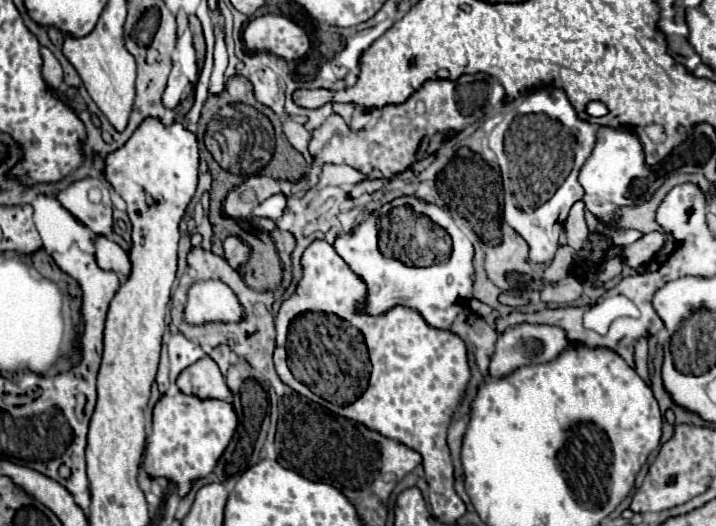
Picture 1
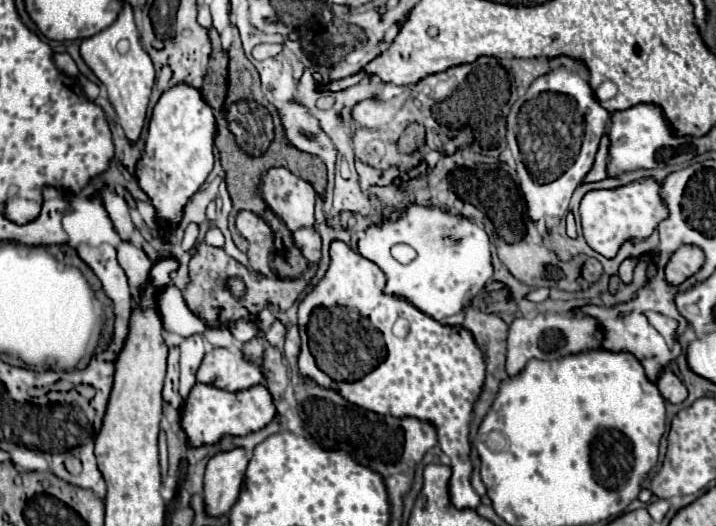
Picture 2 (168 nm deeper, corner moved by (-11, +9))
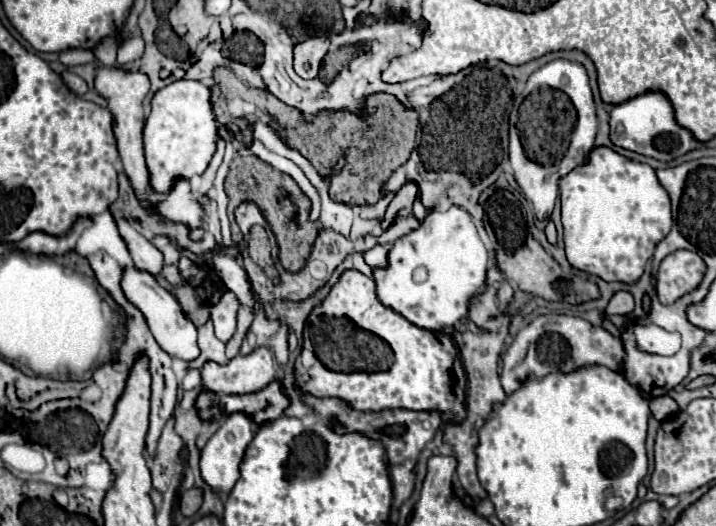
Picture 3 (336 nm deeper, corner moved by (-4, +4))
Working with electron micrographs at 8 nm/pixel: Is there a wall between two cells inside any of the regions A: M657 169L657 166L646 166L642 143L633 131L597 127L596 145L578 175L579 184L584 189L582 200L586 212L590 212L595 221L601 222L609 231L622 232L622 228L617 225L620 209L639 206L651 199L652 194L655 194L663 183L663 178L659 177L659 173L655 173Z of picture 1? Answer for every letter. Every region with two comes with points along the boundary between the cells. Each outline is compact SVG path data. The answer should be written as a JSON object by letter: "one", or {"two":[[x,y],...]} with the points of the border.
{"A":"one"}

